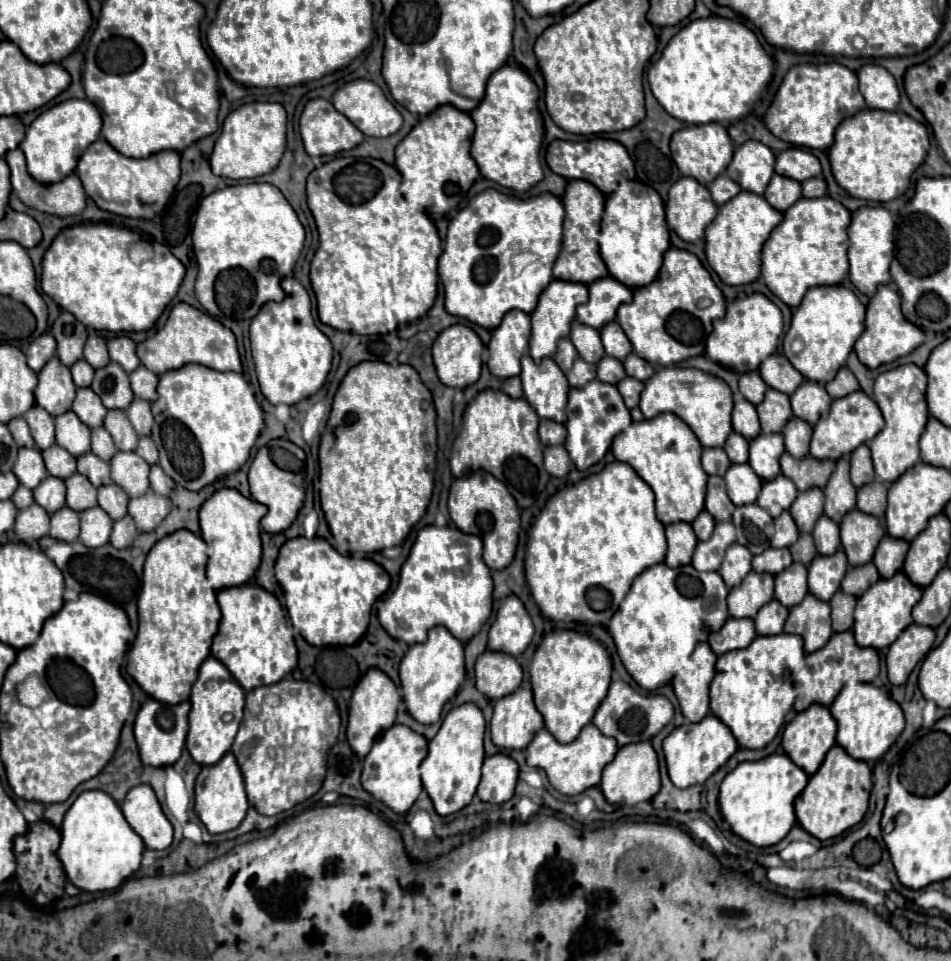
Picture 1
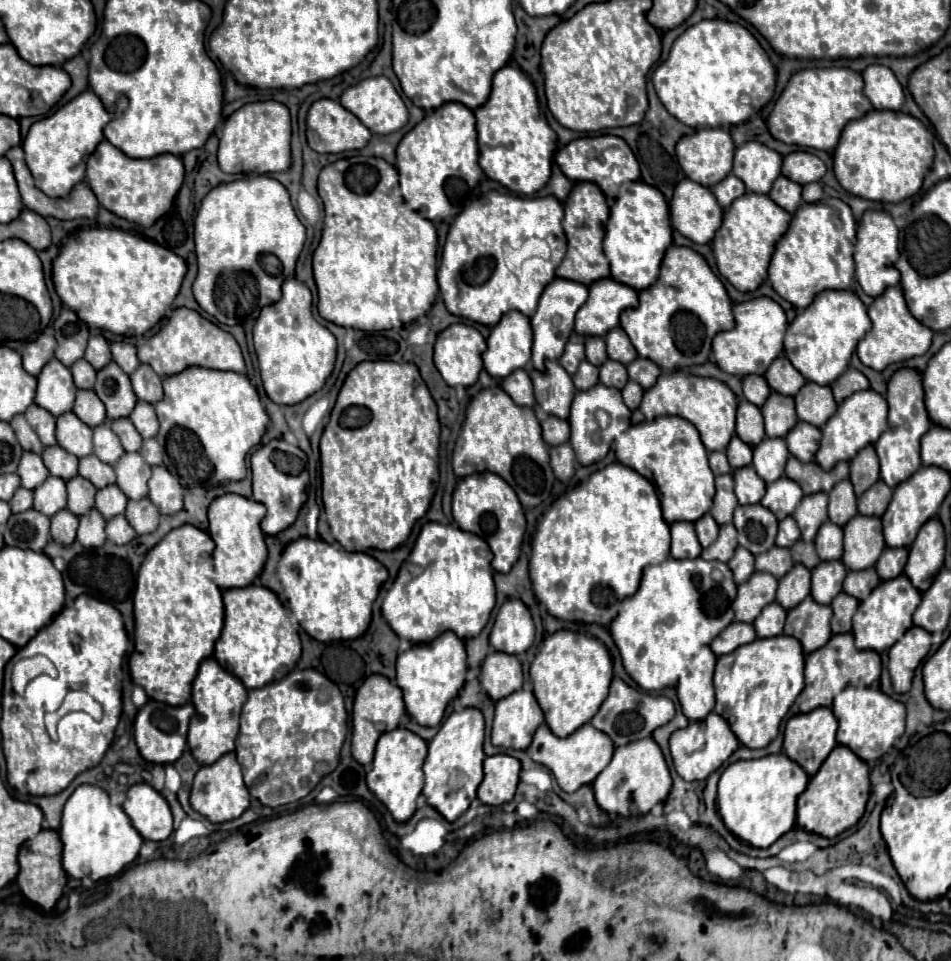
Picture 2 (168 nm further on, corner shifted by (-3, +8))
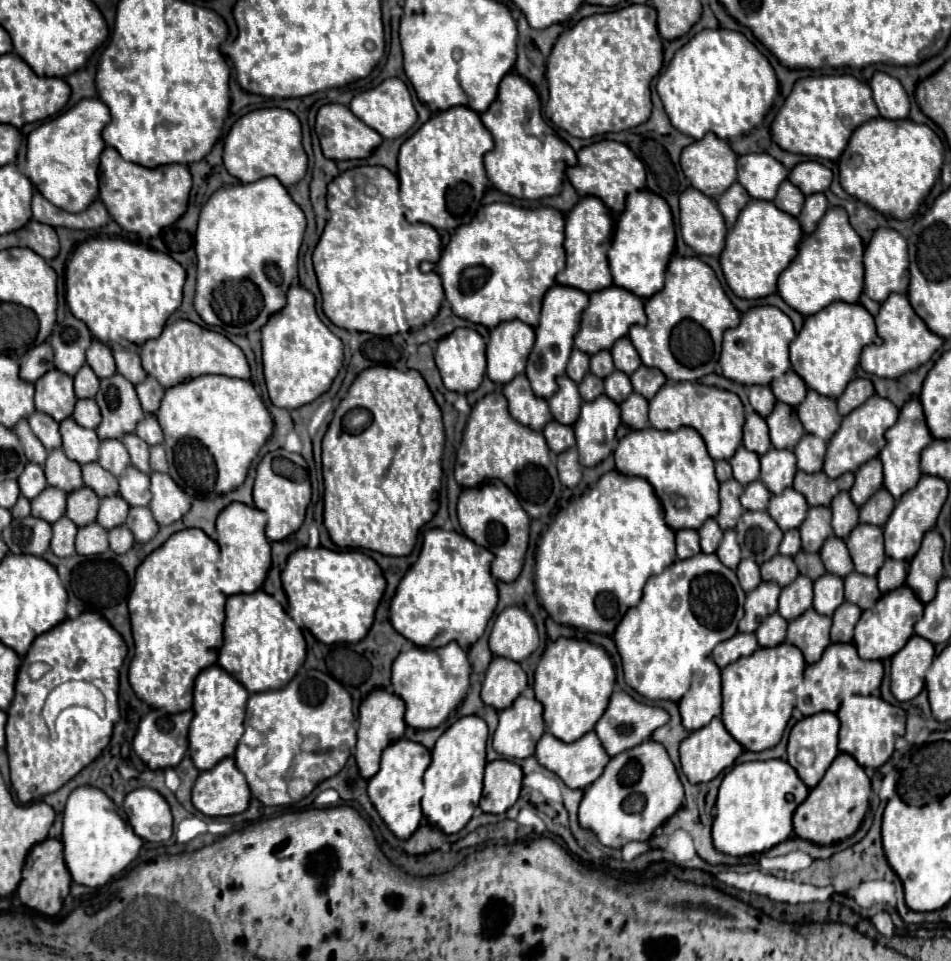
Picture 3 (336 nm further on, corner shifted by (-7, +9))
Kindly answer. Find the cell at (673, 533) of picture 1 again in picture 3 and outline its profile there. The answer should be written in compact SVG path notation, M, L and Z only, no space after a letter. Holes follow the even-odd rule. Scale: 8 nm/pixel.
M681 529L675 535L677 535L677 557L679 559L687 559L687 557L693 557L693 555L701 553L697 531Z

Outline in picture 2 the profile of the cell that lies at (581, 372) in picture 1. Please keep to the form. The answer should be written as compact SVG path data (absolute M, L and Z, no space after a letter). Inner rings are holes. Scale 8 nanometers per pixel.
M583 360L577 374L573 374L573 384L577 390L589 390L599 382L599 368L593 366L591 362Z

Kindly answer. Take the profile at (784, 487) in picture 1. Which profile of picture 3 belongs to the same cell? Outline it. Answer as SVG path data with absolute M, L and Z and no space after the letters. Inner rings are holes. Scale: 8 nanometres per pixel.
M791 487L785 489L781 495L773 495L769 501L769 509L767 509L773 521L781 525L781 531L797 529L805 521L807 511L809 511L807 499Z

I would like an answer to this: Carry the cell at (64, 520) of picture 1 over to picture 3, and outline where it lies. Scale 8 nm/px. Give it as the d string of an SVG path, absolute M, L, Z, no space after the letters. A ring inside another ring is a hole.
M61 517L57 523L53 523L53 537L51 537L51 551L57 557L69 557L75 553L75 535L77 525L69 521L67 517Z

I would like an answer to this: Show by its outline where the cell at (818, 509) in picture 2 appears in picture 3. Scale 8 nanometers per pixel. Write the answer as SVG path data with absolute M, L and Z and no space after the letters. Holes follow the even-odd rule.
M811 507L807 511L807 519L799 527L799 531L801 531L801 541L803 541L805 553L819 553L825 539L833 535L829 507Z

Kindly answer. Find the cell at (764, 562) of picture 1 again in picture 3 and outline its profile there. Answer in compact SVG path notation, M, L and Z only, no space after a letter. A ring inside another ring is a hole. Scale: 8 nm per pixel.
M777 555L771 561L761 565L763 581L775 581L779 587L785 587L785 585L793 583L797 575L799 575L799 571L797 571L793 559L785 557L785 555Z

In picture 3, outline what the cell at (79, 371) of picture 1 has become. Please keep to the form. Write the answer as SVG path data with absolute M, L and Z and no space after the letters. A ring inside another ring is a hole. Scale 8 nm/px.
M83 365L77 375L73 377L75 381L75 393L77 399L89 399L95 397L97 389L99 389L99 377L93 373L93 369L89 365Z

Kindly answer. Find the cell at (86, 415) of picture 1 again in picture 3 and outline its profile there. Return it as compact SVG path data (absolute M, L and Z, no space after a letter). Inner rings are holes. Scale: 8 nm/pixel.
M79 399L73 411L73 419L87 429L97 429L101 423L101 411L97 409L97 403L93 399Z

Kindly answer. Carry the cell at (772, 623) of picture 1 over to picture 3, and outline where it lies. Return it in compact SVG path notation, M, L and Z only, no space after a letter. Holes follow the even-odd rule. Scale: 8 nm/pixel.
M773 613L767 619L763 619L759 629L755 631L759 647L777 647L777 645L781 645L785 641L785 625L787 625L787 621L779 613Z

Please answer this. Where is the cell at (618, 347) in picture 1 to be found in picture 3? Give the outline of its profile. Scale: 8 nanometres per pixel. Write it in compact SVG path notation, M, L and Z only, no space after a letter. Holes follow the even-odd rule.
M627 337L617 341L617 345L613 345L611 357L615 361L615 369L623 371L625 375L631 375L633 371L637 371L641 367L641 359L639 359L635 347L631 345L631 341Z

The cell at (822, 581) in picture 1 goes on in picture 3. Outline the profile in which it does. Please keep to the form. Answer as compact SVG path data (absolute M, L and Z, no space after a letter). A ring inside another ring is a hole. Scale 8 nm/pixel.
M825 573L815 581L813 609L817 609L817 613L831 617L843 601L845 599L843 599L843 579L841 577Z

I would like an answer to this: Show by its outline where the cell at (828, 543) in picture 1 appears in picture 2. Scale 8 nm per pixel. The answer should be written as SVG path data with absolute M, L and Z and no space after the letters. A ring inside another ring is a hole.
M825 522L815 536L815 548L821 560L839 560L843 554L843 528Z

